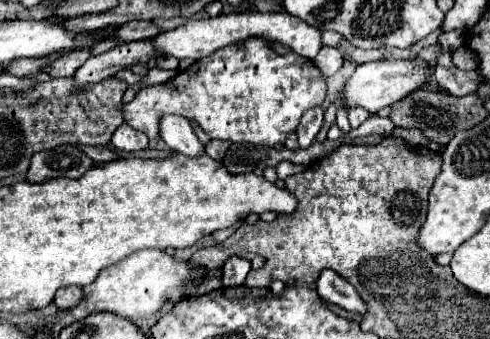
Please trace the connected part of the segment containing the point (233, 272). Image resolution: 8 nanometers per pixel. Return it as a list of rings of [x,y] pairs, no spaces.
[[[232,256],[230,260],[224,262],[224,276],[222,276],[222,286],[242,286],[246,274],[250,272],[250,260]]]

